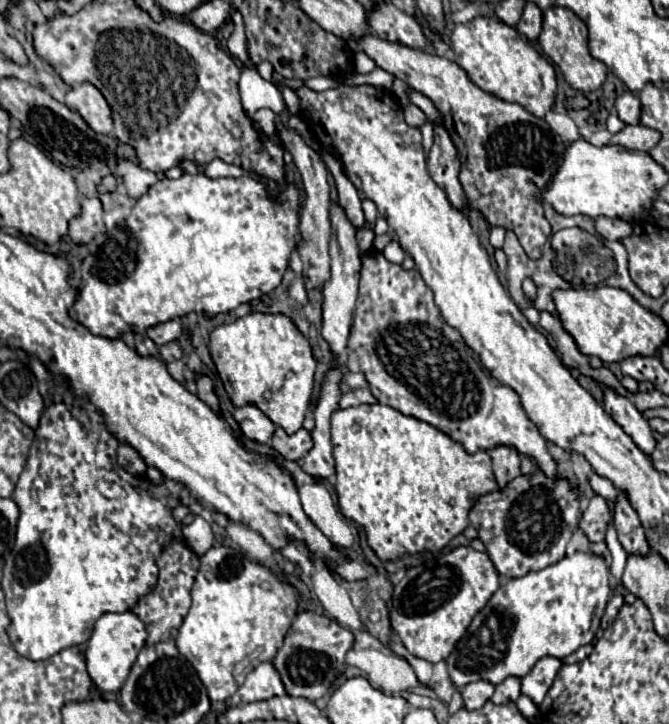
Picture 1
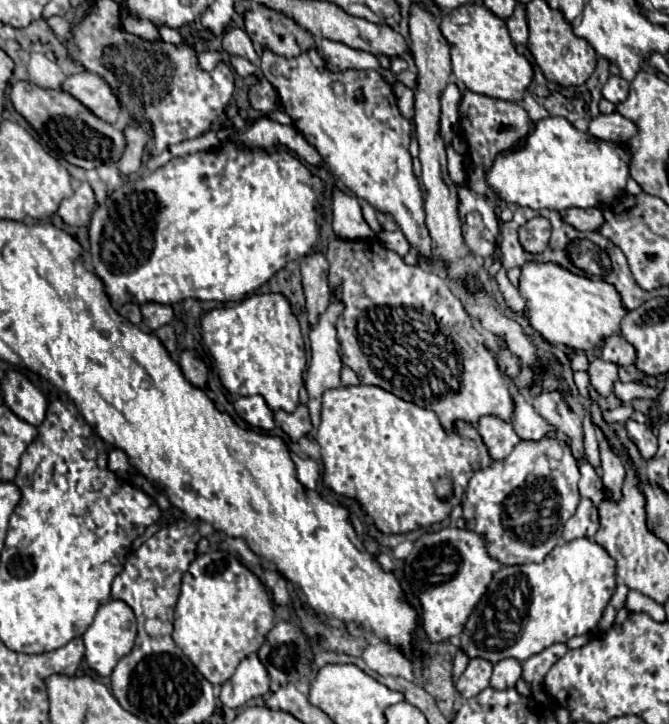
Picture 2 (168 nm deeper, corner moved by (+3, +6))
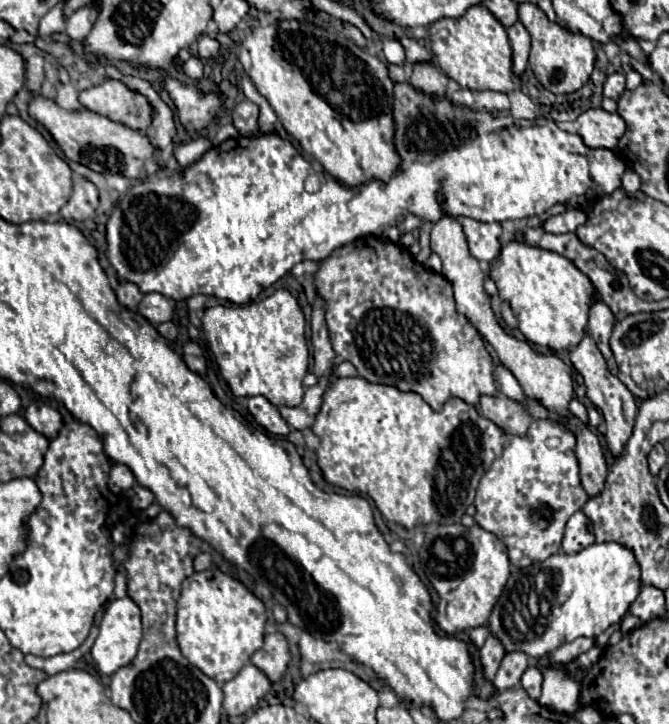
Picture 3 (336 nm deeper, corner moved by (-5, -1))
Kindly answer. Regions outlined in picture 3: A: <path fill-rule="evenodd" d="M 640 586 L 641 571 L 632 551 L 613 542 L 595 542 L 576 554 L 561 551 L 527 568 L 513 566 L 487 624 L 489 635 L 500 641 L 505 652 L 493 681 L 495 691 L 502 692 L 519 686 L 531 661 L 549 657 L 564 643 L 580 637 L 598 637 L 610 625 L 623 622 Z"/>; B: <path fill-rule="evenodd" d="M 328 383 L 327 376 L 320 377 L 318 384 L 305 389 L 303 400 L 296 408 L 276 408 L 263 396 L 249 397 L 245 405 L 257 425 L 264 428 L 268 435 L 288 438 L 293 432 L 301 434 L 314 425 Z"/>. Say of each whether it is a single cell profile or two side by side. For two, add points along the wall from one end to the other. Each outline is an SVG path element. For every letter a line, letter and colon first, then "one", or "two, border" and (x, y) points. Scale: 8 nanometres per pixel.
A: two, border (505, 654), (520, 651), (530, 661)
B: two, border (279, 408), (279, 415), (292, 432)

